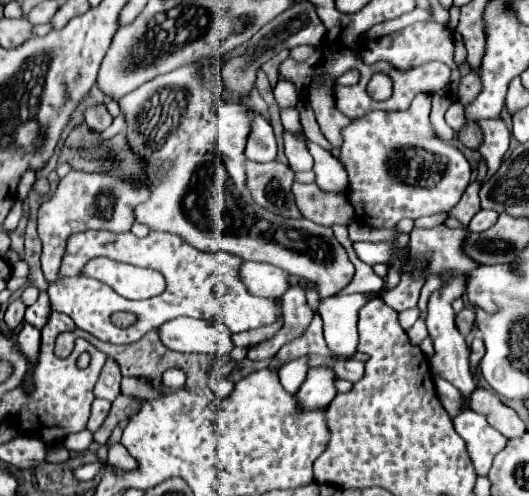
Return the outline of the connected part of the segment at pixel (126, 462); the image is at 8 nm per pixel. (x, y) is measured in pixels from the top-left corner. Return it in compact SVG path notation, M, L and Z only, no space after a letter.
M115 443L109 447L109 457L107 457L107 463L115 465L115 467L121 467L125 471L131 471L131 469L137 469L137 461L127 453L127 449L121 445L121 443Z

